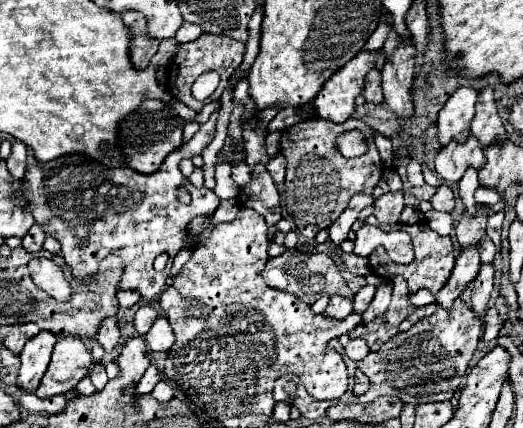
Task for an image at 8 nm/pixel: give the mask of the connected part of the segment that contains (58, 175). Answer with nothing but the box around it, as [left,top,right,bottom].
[24,114,220,300]

